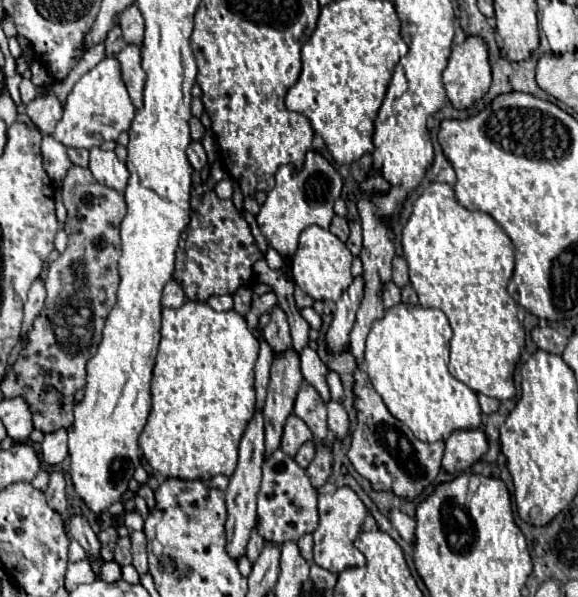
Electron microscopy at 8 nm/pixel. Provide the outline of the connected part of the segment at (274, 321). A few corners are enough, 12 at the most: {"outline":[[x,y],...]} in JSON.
{"outline":[[281,307],[271,309],[263,329],[275,355],[291,349],[289,323]]}

